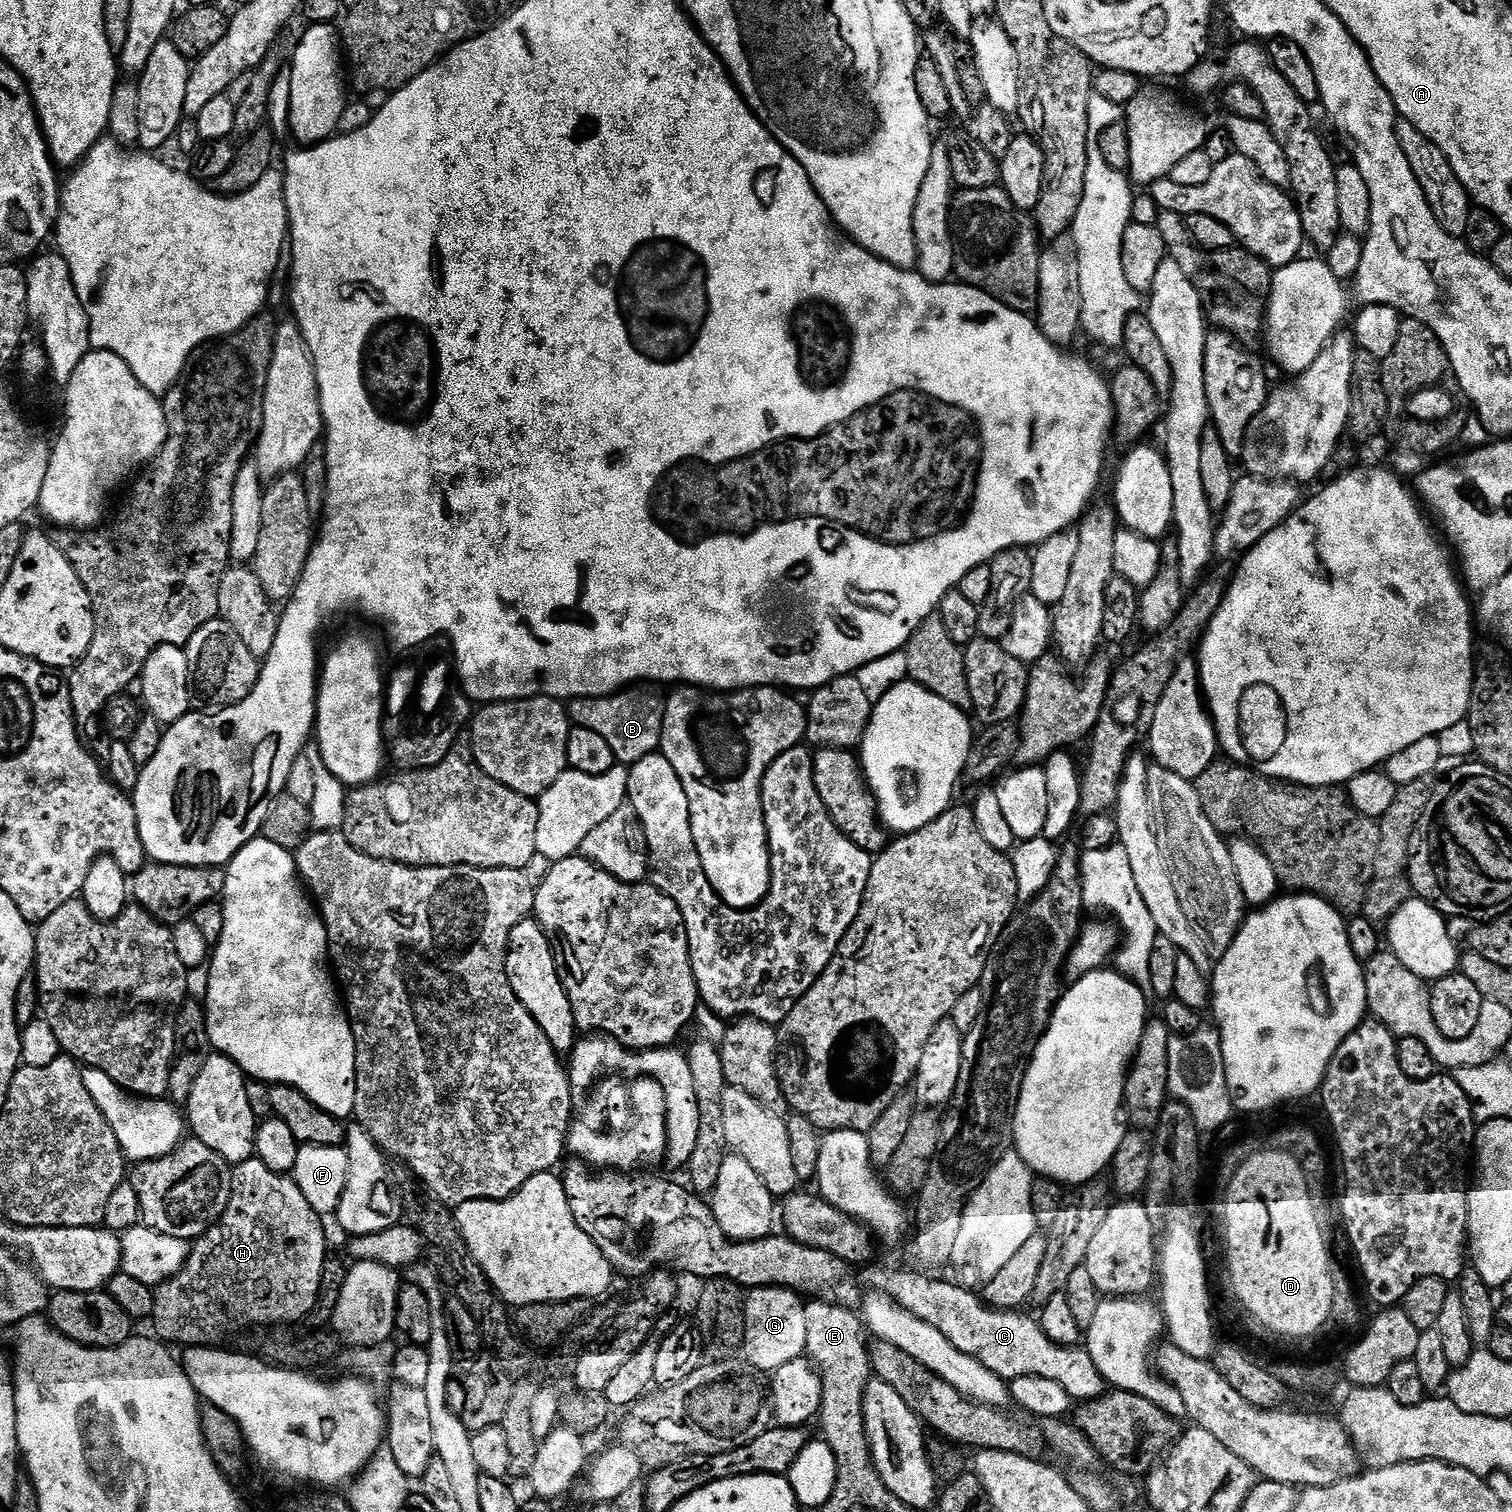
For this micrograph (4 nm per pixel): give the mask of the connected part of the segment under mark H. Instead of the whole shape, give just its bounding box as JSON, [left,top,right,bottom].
[150,1158,330,1346]

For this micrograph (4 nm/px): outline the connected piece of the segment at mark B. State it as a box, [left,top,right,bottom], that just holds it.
[567,682,666,765]

